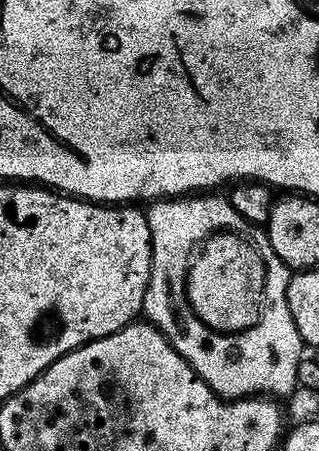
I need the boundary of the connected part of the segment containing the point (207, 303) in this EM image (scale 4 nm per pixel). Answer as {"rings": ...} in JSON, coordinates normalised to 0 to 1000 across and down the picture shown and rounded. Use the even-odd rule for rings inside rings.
{"rings":[[[749,519],[661,521],[630,541],[589,594],[589,676],[639,716],[687,738],[749,738],[812,718],[828,636],[828,579]]]}

